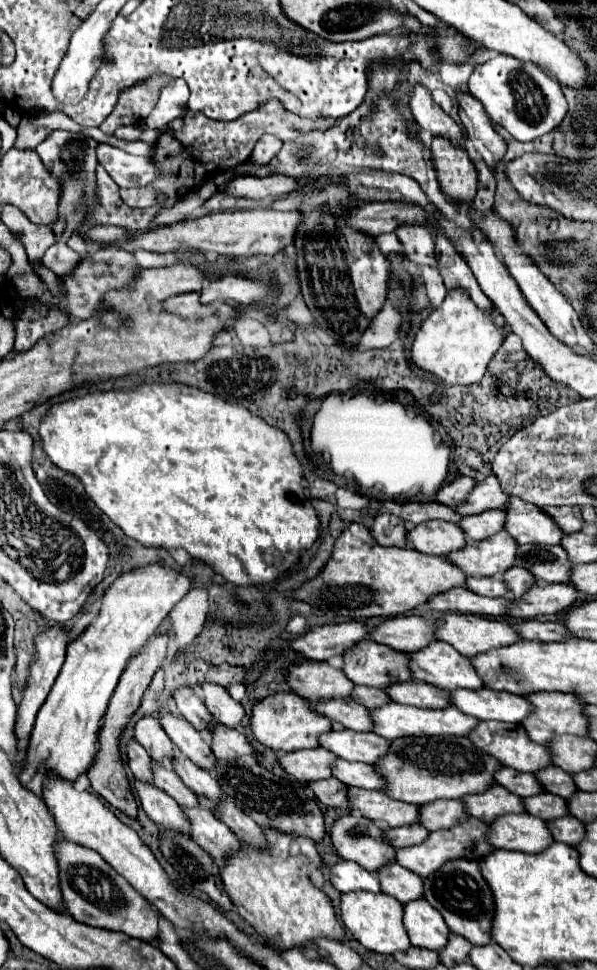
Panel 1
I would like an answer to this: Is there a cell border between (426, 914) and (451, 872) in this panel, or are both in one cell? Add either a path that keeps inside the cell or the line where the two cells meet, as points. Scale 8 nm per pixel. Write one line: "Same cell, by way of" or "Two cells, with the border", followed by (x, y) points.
Two cells, with the border (423, 898), (443, 915), (444, 921), (451, 932)

